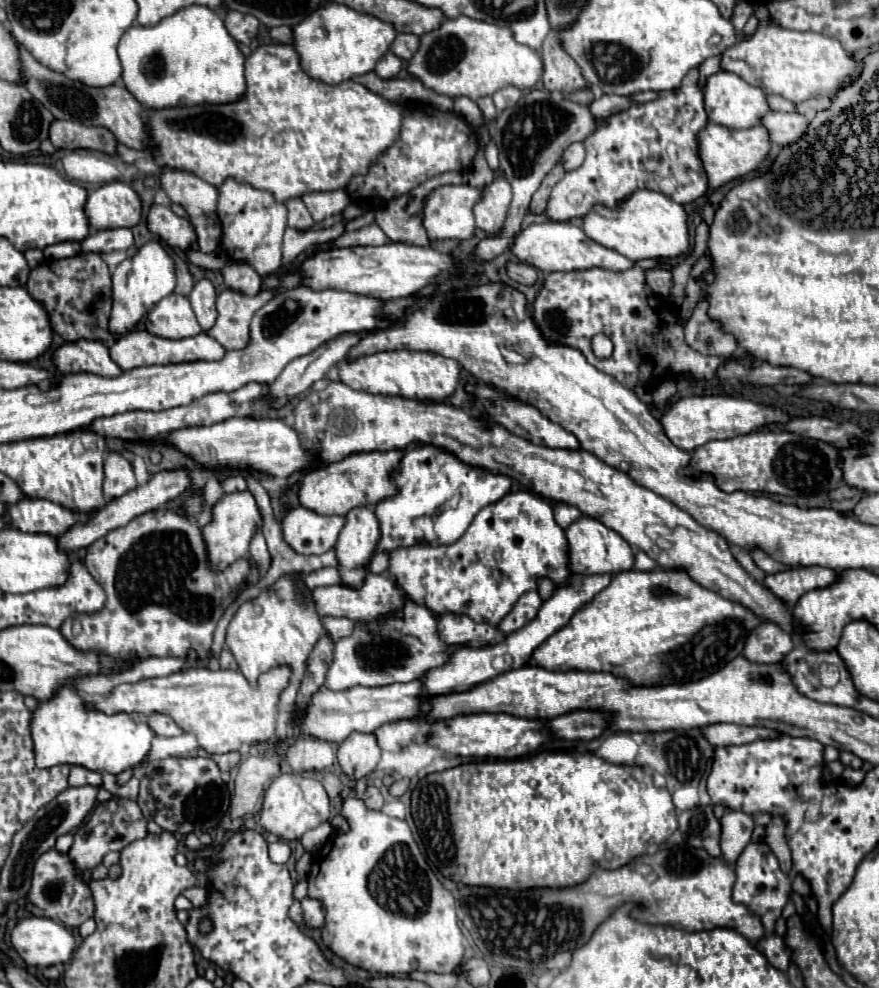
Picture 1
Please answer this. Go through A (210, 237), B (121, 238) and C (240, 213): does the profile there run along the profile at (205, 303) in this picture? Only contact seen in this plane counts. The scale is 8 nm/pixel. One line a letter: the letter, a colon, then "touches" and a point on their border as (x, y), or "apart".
A: apart
B: apart
C: apart

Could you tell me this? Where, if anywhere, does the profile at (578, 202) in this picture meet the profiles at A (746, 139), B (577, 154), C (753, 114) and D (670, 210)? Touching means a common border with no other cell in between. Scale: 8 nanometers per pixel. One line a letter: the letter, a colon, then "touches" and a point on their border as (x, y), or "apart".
A: touches (699, 156)
B: touches (583, 160)
C: touches (704, 105)
D: touches (631, 193)

